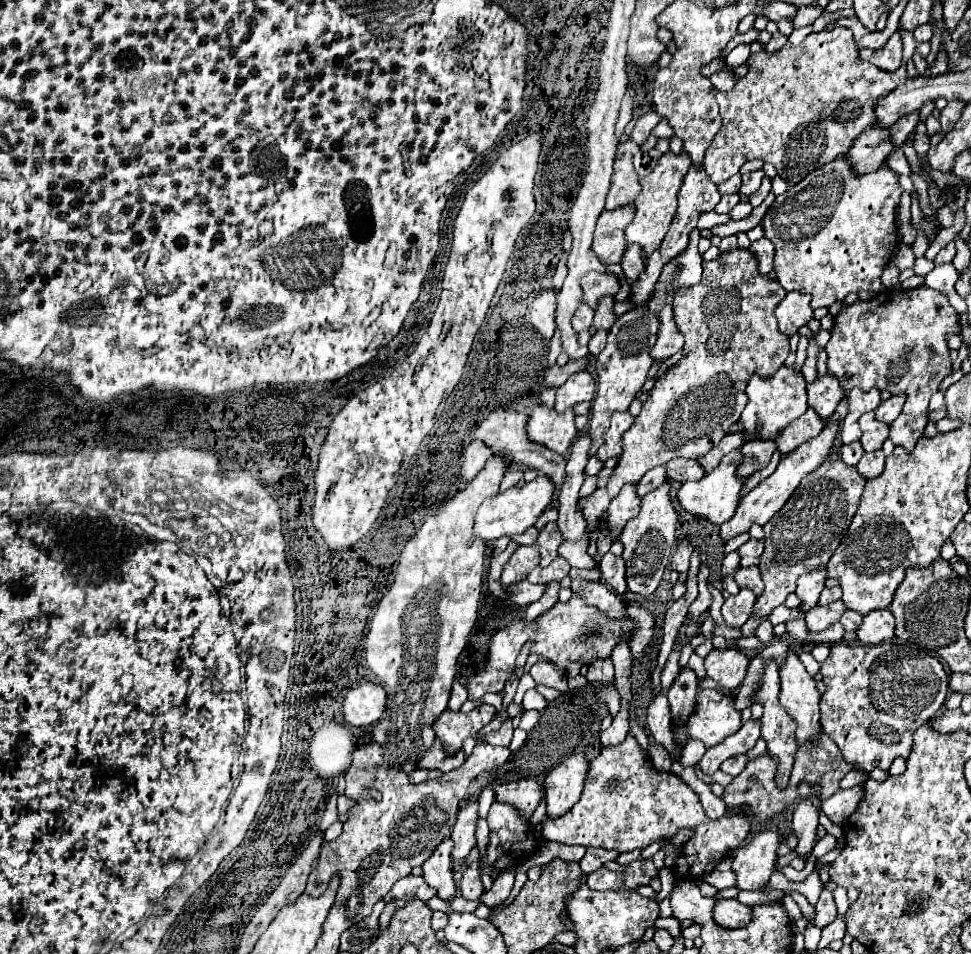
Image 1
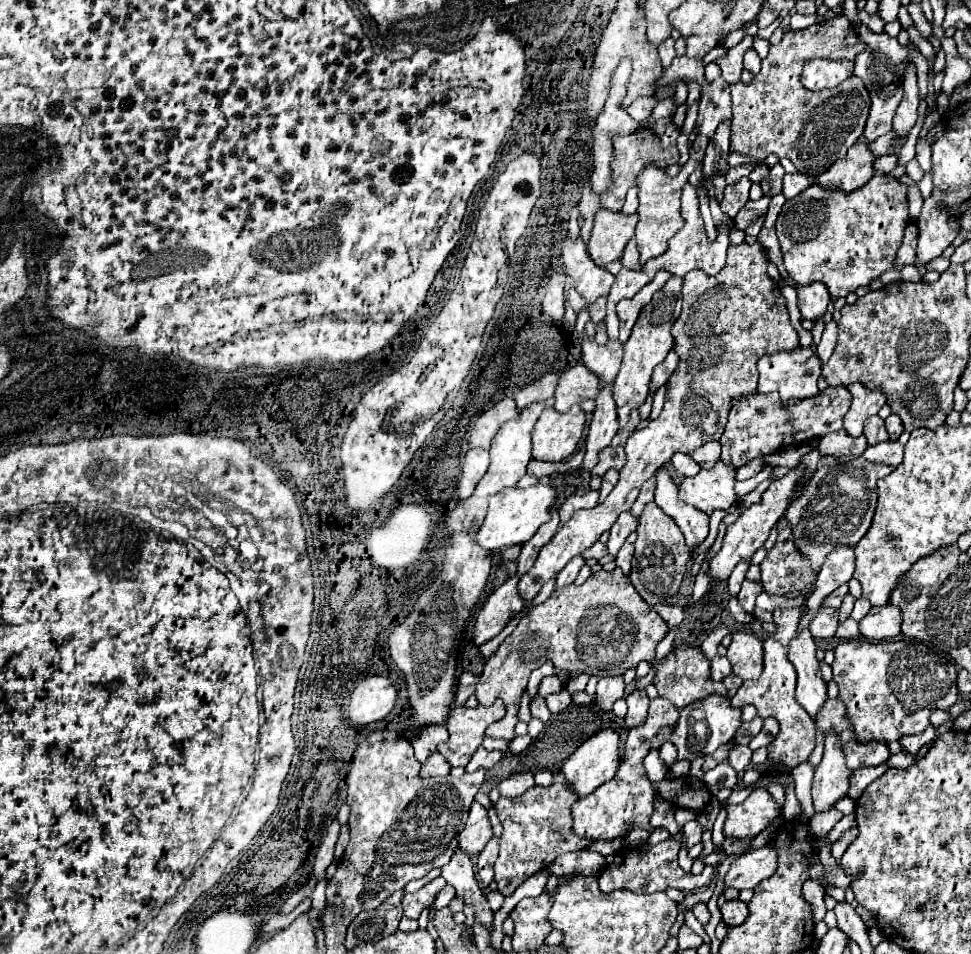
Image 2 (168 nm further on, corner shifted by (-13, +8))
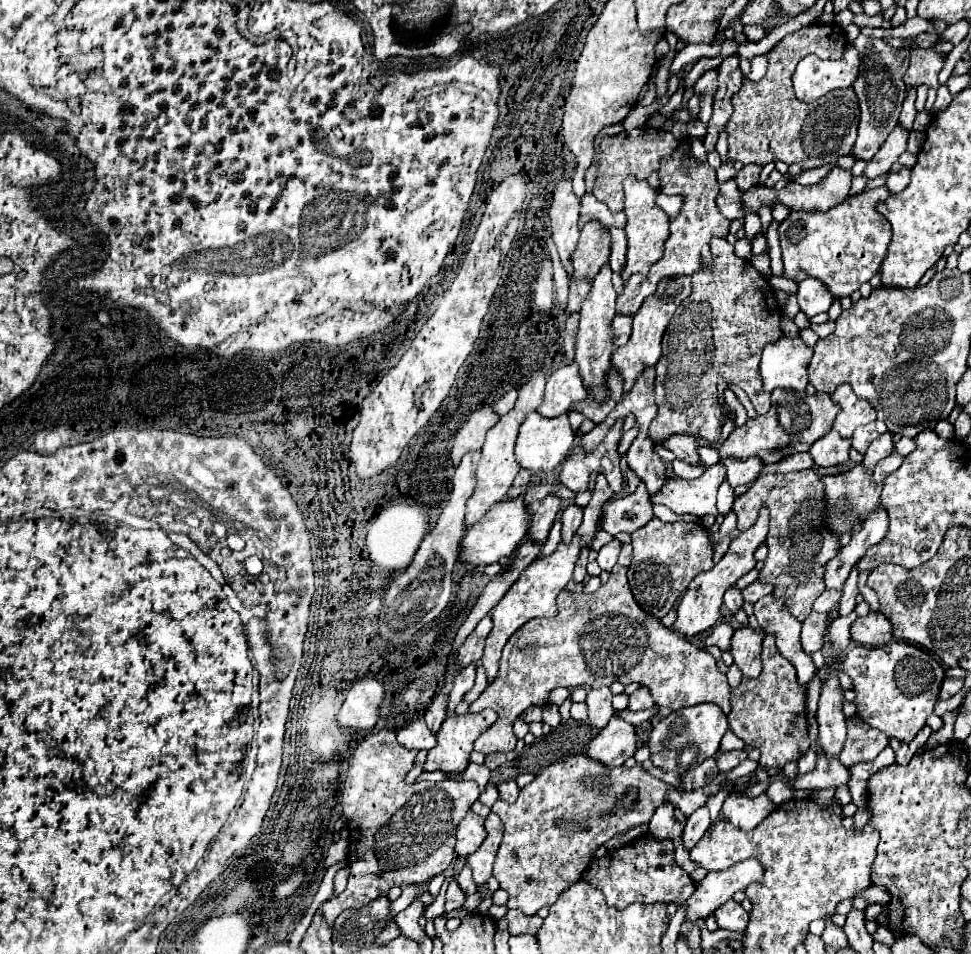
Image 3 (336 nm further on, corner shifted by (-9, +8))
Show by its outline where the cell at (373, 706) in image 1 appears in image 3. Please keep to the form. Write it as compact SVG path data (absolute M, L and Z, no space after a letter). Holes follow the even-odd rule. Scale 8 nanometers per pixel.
M358 678L338 712L338 724L348 728L370 730L380 718L380 702L384 700L384 686L376 678Z

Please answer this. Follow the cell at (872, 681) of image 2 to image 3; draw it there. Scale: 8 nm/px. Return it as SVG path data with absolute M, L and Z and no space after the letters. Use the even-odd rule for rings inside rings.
M892 642L888 646L854 646L840 660L840 670L852 678L856 714L872 728L898 738L900 742L912 742L918 730L926 724L926 718L934 712L940 686L944 682L944 668L926 650Z

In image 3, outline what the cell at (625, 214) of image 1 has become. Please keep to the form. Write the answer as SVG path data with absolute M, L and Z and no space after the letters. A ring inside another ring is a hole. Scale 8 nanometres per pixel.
M590 220L582 232L578 246L572 254L576 278L594 278L610 258L610 230L598 220Z

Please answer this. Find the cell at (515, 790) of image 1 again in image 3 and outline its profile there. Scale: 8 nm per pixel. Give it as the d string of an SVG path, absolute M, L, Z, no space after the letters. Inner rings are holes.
M506 780L498 786L498 792L500 792L500 798L506 800L506 802L514 802L520 794L520 786L516 784L516 780Z

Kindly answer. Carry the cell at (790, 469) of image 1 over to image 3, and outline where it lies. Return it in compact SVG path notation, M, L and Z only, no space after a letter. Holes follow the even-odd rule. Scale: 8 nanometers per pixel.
M762 506L762 508L758 510L756 522L754 522L748 530L742 530L742 532L738 534L738 538L734 538L734 540L730 542L730 548L728 548L728 552L724 554L724 558L722 558L712 570L698 572L698 574L692 578L692 582L690 582L690 586L688 586L686 594L682 596L680 606L678 606L678 610L676 610L676 612L678 612L678 618L676 618L676 622L674 622L674 628L676 628L676 630L680 630L680 632L686 634L686 636L694 636L694 634L704 632L704 630L708 630L708 628L712 628L712 626L716 624L716 620L718 620L718 616L720 616L722 596L724 596L726 588L734 586L736 580L738 580L740 576L744 576L746 572L750 572L750 570L754 568L754 564L756 564L754 552L756 552L758 546L764 544L764 540L766 540L766 534L768 534L768 518L770 518L768 508Z

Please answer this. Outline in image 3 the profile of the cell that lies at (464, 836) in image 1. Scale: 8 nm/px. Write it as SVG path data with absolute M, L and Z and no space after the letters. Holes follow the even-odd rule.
M468 812L456 830L456 854L470 856L472 852L478 850L478 846L484 842L484 838L486 838L484 820L478 814Z

